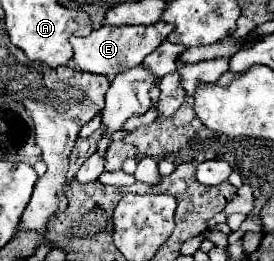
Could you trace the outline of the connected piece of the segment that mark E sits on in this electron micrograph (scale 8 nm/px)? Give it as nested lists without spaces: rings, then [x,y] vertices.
[[[165,21],[155,23],[155,25],[125,25],[125,27],[111,27],[103,25],[95,31],[91,31],[87,37],[71,37],[71,45],[75,49],[75,65],[81,71],[87,73],[97,73],[97,75],[107,75],[115,77],[131,67],[137,67],[143,63],[143,59],[153,53],[173,31],[173,27]]]

